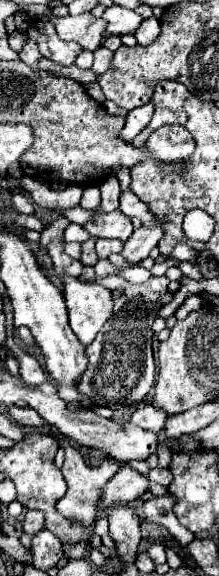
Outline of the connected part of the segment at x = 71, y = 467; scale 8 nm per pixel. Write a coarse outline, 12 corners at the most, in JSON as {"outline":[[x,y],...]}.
{"outline":[[54,425],[66,451],[66,495],[56,509],[88,529],[98,517],[100,491],[122,463],[104,459],[90,469]]}

